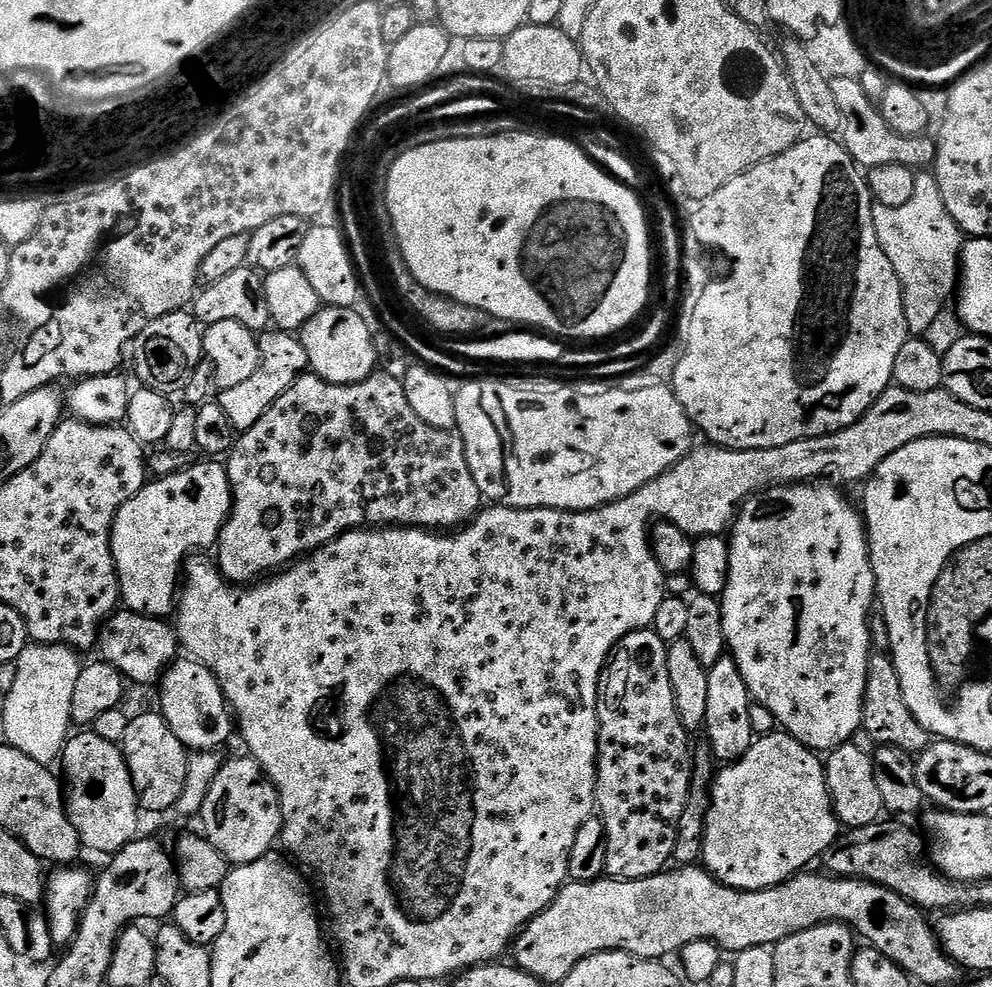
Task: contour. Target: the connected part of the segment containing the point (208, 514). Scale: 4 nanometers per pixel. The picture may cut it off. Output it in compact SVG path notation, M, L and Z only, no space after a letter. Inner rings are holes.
M189 463L182 472L145 483L144 488L127 500L122 510L118 510L112 527L112 557L120 583L120 598L127 611L157 618L171 617L178 604L182 569L195 553L192 551L195 548L211 549L219 541L220 531L232 515L232 487L228 481L228 469L223 463L204 463L208 464Z

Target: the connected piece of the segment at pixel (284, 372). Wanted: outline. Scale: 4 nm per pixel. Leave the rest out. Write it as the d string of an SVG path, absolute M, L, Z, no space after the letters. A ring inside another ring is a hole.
M265 330L259 333L258 339L260 341L258 370L254 370L254 375L246 382L241 382L239 386L222 388L218 392L220 395L218 402L237 433L250 430L250 426L254 426L254 422L258 422L258 418L262 418L262 414L266 414L266 410L270 410L270 406L274 406L274 402L278 402L278 398L282 398L282 394L290 390L290 386L294 386L297 378L309 371L306 350L299 335L279 330Z

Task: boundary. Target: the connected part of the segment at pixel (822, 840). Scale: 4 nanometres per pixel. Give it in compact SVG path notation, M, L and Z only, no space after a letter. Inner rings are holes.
M777 730L753 740L742 759L725 763L721 767L724 769L715 773L708 813L704 819L702 864L719 884L740 892L761 892L773 888L815 865L812 863L815 860L817 863L840 839L842 825L832 809L825 767L825 761L811 748L787 732Z

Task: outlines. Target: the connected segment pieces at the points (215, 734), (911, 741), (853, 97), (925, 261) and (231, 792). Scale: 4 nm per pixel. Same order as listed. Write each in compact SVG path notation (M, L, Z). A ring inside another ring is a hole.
M173 660L159 681L159 688L159 711L166 718L170 730L174 730L178 742L185 744L193 753L223 749L223 744L234 736L234 717L228 700L222 694L222 686L218 686L214 674L199 660Z
M876 654L868 661L868 678L864 695L863 735L873 740L873 745L889 744L903 752L919 754L928 749L930 734L920 725L918 718L906 706L906 698L902 694L902 686L898 678L898 670L894 666L891 655Z
M836 78L831 81L834 96L844 115L842 136L846 141L852 160L861 169L874 166L894 166L901 164L913 170L924 170L936 163L936 142L931 135L903 136L888 125L888 119L870 98L856 78ZM845 136L845 137L844 137ZM848 139L848 140L847 140Z
M921 171L914 182L914 194L905 204L893 208L876 204L872 213L878 242L902 286L909 333L916 338L924 336L940 355L948 353L964 335L959 313L944 307L951 300L953 303L958 292L960 252L966 240L954 218L950 218L946 202L942 202L935 175Z
M247 754L241 756L241 760L225 759L199 815L199 819L204 820L204 839L212 843L214 850L222 853L232 866L258 862L258 858L269 855L275 844L277 847L284 828L278 790L256 760Z

